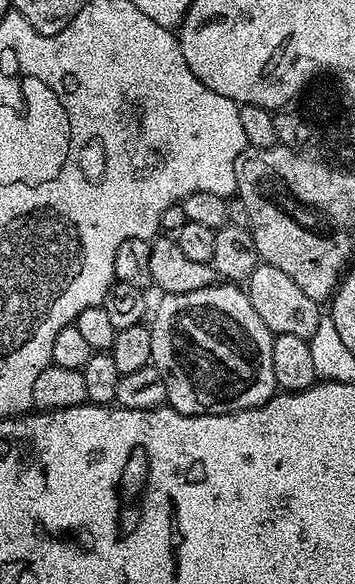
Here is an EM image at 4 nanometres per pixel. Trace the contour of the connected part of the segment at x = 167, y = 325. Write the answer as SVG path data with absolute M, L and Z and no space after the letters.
M217 282L206 286L202 290L190 290L190 294L165 295L164 301L160 305L155 305L154 315L150 320L152 330L152 362L162 374L162 382L166 382L166 404L167 407L178 410L178 414L190 414L191 416L205 416L206 414L230 414L238 410L250 410L251 408L260 408L266 401L274 395L277 395L278 389L276 379L274 378L274 365L270 359L270 350L272 349L272 338L274 333L258 318L258 313L254 311L254 306L250 306L248 293L243 287L237 286L231 282Z

